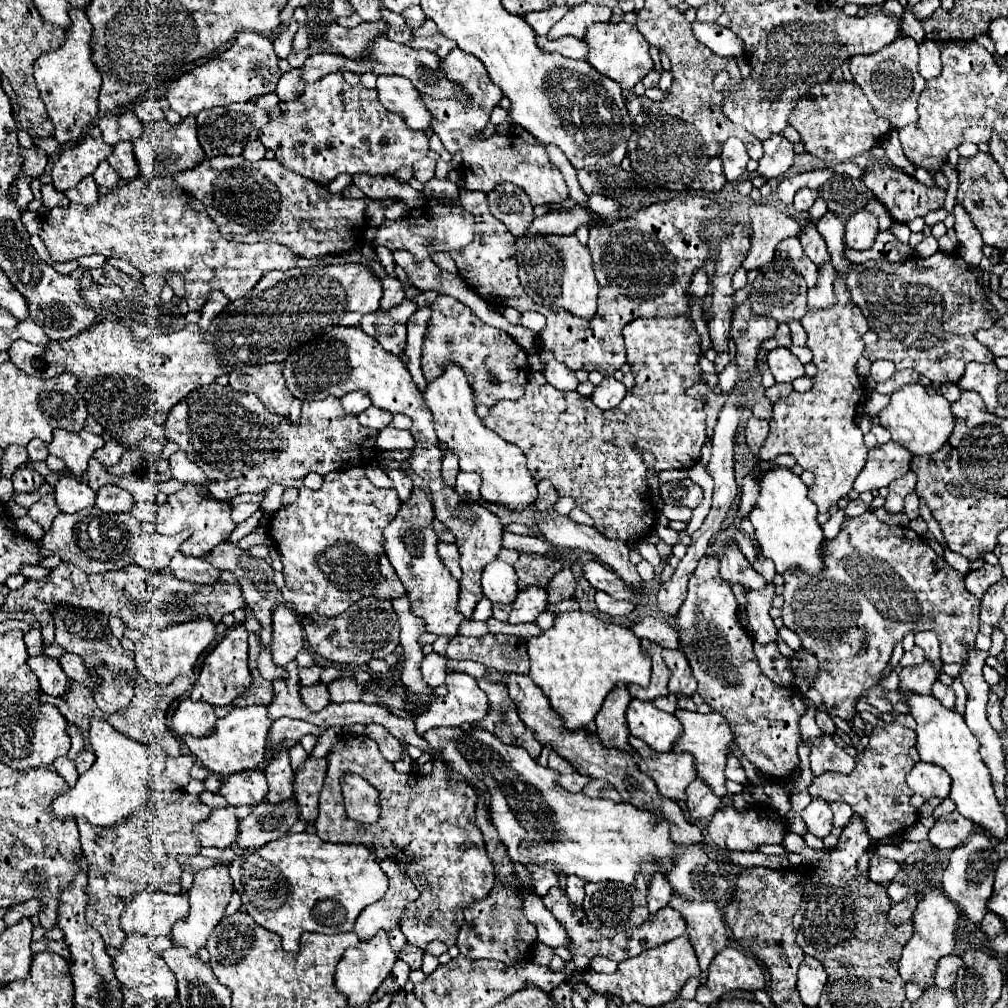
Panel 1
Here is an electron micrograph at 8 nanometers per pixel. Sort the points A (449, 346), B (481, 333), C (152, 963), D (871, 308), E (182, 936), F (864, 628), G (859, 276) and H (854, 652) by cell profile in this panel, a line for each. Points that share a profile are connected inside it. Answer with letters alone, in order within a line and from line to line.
A B
C
D G
E
F H

